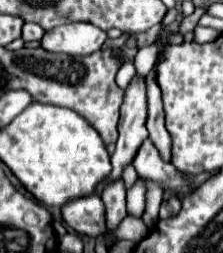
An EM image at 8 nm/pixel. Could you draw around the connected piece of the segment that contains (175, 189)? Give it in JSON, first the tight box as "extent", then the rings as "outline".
{"extent":[132,139,198,197],"outline":[[[146,139],[140,145],[140,149],[138,149],[132,165],[136,167],[136,171],[138,171],[140,177],[146,177],[146,179],[152,179],[152,181],[160,183],[162,189],[168,191],[168,193],[172,193],[174,197],[184,197],[184,195],[194,193],[198,189],[172,163],[160,161],[160,155],[158,155],[158,151],[152,145],[150,139]]]}

